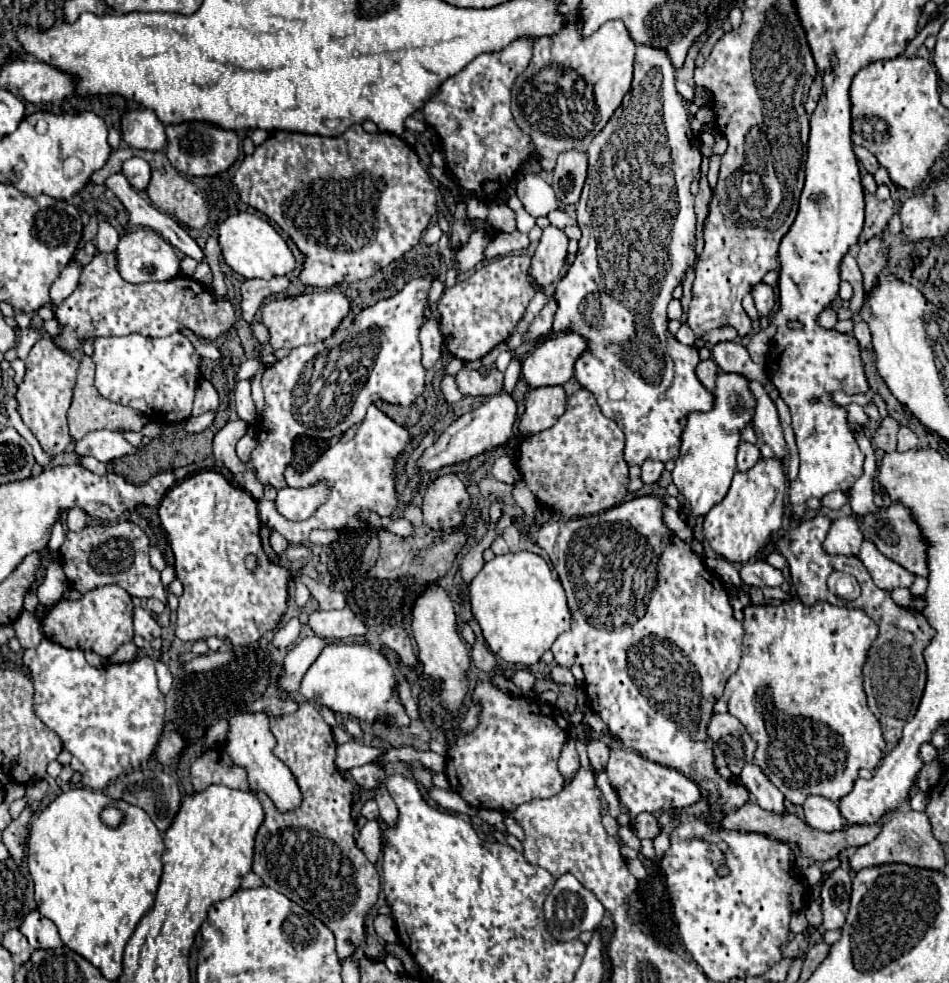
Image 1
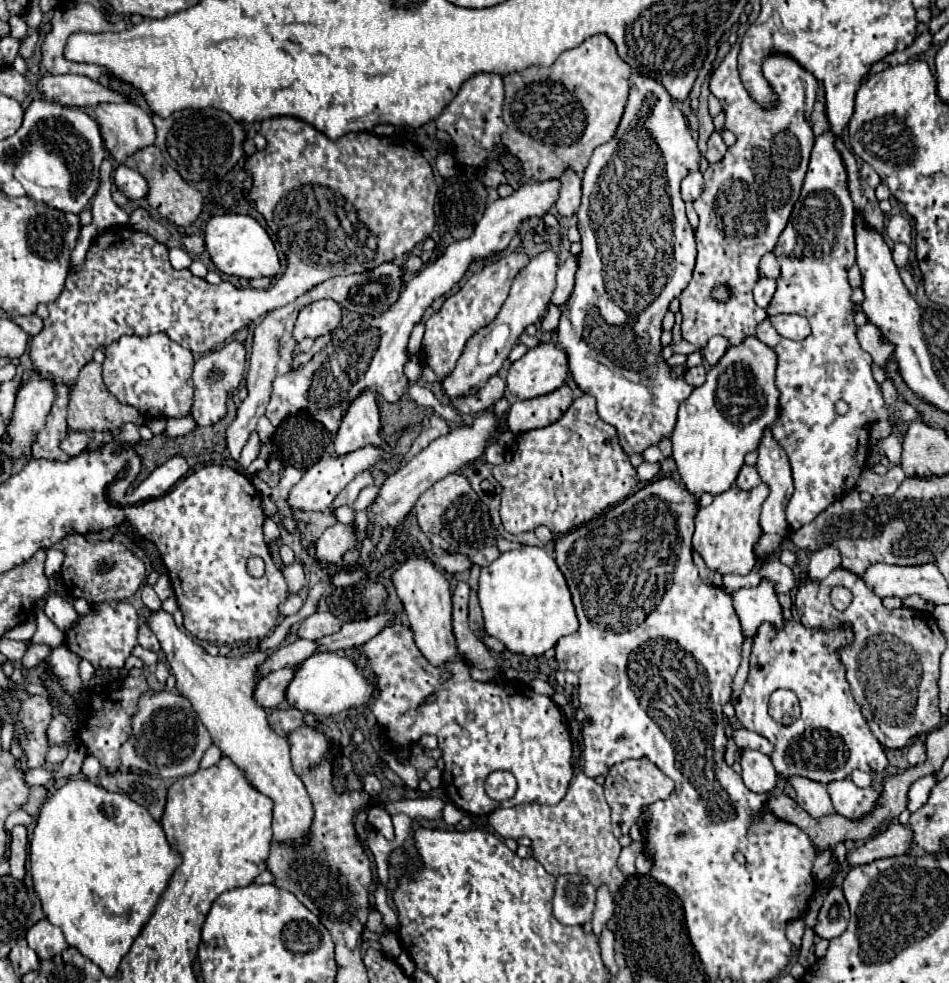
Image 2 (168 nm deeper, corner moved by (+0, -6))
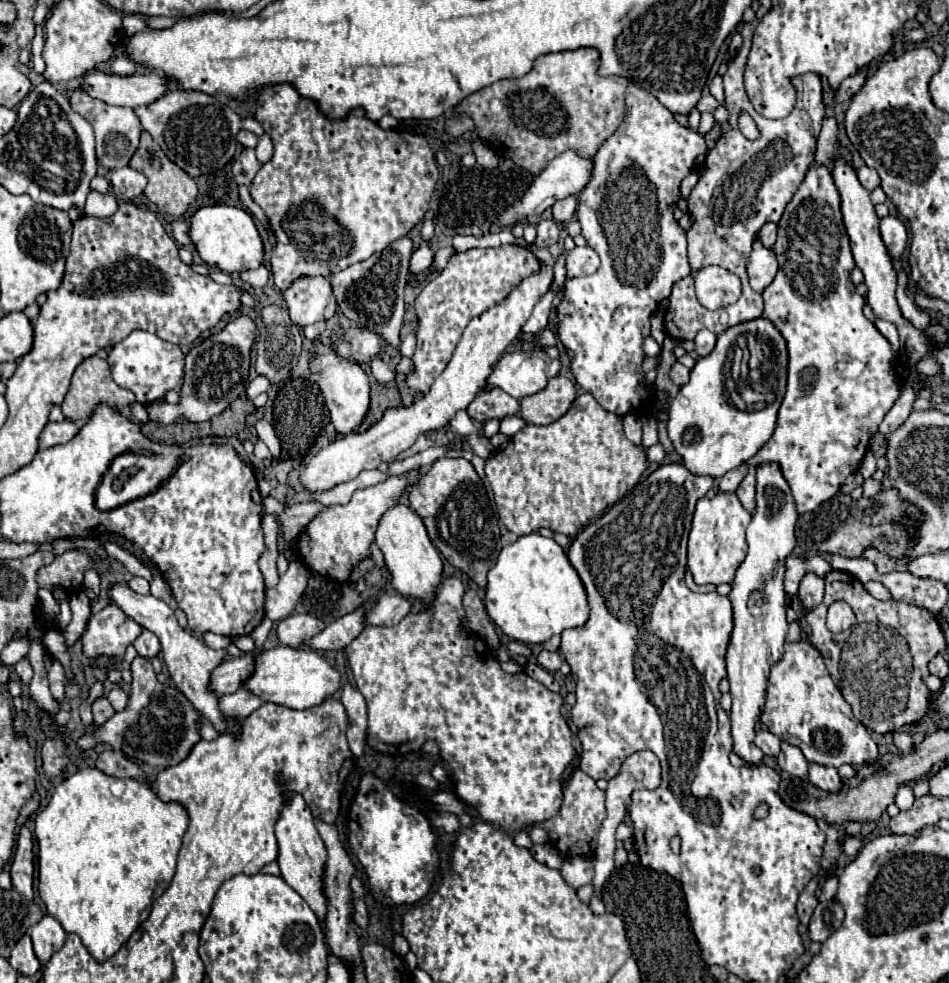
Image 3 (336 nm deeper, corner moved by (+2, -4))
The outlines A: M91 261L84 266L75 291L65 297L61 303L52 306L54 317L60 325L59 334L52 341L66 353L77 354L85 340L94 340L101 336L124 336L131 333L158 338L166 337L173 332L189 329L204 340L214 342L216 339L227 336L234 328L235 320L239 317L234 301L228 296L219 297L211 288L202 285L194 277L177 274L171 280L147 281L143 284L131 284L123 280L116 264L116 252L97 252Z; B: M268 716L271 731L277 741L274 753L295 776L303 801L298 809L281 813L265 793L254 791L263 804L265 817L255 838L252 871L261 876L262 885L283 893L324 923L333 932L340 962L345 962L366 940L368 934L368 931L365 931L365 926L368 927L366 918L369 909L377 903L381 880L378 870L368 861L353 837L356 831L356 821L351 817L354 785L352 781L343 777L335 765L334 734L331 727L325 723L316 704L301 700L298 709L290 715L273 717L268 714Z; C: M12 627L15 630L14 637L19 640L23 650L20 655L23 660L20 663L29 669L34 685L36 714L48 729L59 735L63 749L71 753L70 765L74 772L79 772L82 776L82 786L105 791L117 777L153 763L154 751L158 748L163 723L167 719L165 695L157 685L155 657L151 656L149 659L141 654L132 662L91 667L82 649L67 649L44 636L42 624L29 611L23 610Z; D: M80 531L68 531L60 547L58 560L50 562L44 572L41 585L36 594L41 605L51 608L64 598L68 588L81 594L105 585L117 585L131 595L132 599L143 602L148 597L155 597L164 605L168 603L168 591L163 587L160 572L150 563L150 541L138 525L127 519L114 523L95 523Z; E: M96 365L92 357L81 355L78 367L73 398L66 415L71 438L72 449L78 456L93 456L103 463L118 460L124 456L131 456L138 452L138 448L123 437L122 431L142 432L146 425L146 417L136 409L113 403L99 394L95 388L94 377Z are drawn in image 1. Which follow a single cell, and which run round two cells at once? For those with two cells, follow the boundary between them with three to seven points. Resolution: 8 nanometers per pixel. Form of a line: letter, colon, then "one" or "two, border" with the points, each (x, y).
A: one
B: one
C: two, border (44, 636), (33, 648), (26, 648), (23, 651)
D: two, border (58, 559), (64, 573), (68, 587)
E: two, border (121, 432), (116, 429), (98, 428), (90, 430), (73, 441)

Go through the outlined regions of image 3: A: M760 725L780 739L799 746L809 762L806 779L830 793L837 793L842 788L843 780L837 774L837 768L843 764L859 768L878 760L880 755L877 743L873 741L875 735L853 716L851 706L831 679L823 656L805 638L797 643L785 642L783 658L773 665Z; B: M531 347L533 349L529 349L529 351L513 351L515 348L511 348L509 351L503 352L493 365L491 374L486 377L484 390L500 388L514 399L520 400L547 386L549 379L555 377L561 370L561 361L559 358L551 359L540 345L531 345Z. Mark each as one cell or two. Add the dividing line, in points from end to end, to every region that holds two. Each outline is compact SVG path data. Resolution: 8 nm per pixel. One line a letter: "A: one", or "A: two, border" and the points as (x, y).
A: two, border (809, 762), (815, 761), (836, 768)
B: one

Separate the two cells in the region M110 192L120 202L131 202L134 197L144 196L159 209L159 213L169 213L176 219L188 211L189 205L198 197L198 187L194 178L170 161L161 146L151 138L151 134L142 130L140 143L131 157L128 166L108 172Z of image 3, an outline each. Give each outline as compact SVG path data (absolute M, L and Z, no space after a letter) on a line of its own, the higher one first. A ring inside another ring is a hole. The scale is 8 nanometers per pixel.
M142 130L140 143L131 157L129 167L140 171L147 177L148 183L144 190L144 196L159 209L159 213L169 213L169 218L176 219L188 211L189 205L198 197L198 187L194 178L181 169L180 166L170 161L161 146L151 138L151 134Z
M125 166L108 172L110 192L120 202L131 202L144 193L148 180L143 173Z

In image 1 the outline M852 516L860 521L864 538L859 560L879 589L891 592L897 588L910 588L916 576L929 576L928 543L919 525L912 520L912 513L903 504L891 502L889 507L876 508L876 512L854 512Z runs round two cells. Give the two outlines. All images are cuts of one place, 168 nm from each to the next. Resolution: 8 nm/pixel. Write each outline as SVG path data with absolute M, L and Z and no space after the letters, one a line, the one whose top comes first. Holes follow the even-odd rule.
M891 502L889 507L878 507L876 512L867 514L852 515L861 523L861 530L864 540L871 541L878 551L899 563L916 576L929 576L929 566L927 558L928 543L923 537L921 528L912 520L912 513L903 504Z
M863 540L858 556L879 589L891 592L897 588L910 588L915 582L916 575L882 555L871 541Z

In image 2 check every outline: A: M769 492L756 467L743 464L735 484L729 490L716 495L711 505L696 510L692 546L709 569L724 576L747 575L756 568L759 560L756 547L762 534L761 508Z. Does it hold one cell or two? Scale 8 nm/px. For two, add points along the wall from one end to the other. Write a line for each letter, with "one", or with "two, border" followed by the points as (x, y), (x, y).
A: two, border (762, 482), (749, 489), (734, 485)

